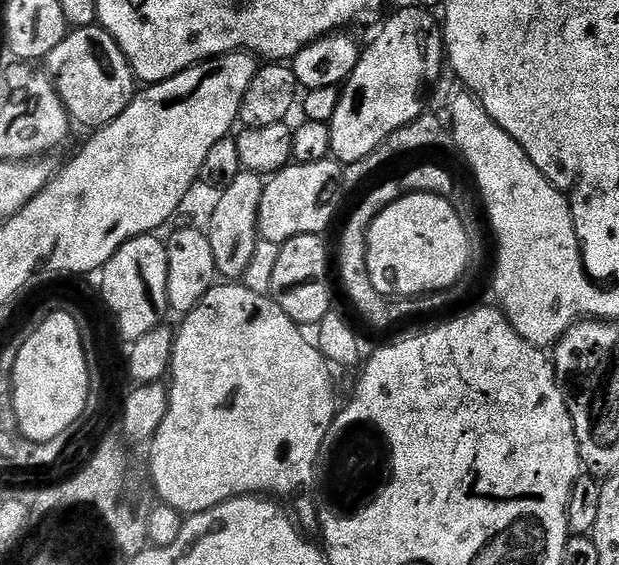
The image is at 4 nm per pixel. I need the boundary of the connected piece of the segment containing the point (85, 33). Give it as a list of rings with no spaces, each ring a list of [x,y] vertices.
[[[100,25],[73,28],[64,41],[48,53],[44,67],[66,112],[77,126],[79,123],[82,127],[97,129],[116,121],[116,117],[132,105],[136,94],[134,70],[130,68],[128,57],[124,57],[120,45],[116,45],[113,37]]]

